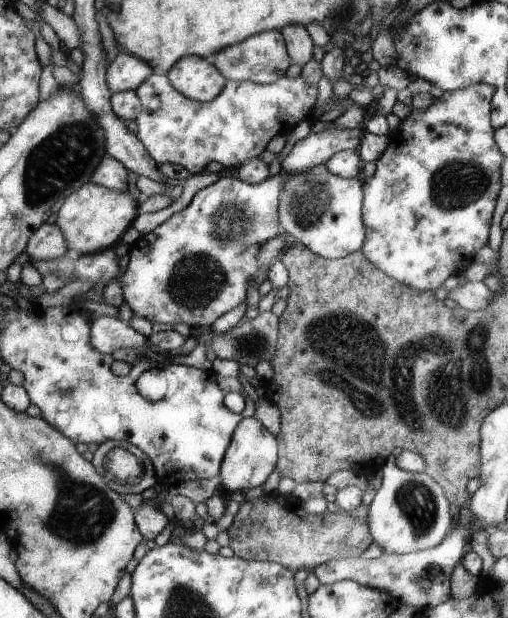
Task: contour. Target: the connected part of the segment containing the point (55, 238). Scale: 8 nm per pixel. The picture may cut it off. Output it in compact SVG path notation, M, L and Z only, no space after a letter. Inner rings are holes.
M45 221L30 237L25 251L33 260L54 260L68 253L68 245L59 226Z

